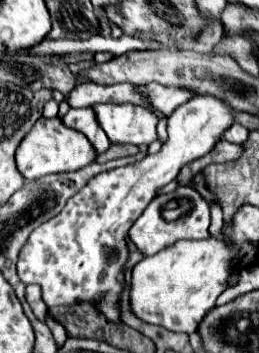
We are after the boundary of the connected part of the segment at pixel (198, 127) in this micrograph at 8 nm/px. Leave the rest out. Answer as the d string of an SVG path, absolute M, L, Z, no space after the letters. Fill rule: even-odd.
M194 95L188 103L180 105L170 117L168 117L168 141L162 145L162 149L154 155L146 155L136 165L124 165L116 167L104 173L98 173L92 177L74 197L68 199L64 211L46 223L42 223L32 235L28 237L26 245L20 249L18 255L18 277L24 285L40 285L44 303L48 307L72 307L76 303L92 303L96 311L100 311L104 317L114 319L114 323L122 321L120 317L120 295L124 289L124 265L128 263L128 229L132 227L134 219L140 217L144 207L156 197L158 189L168 185L172 179L178 177L180 169L206 155L220 139L222 133L232 125L232 109L210 95Z

